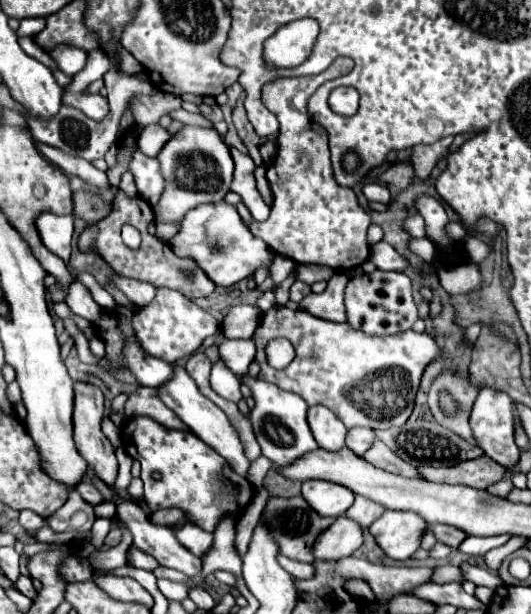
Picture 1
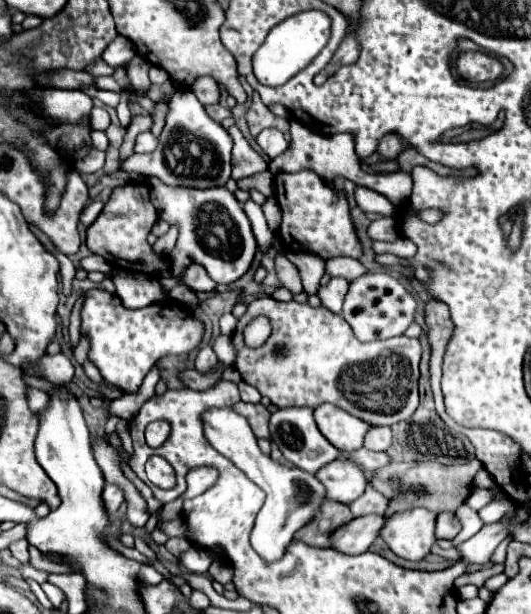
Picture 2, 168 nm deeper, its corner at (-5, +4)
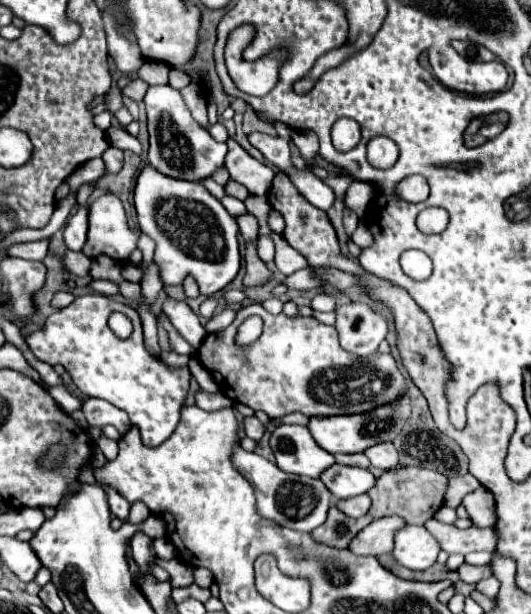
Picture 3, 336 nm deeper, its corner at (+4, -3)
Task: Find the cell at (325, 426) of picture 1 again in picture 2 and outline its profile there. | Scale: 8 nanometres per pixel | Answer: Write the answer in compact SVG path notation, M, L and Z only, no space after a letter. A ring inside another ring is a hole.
M323 403L315 409L315 421L317 427L321 427L325 439L329 439L329 443L339 447L341 451L353 451L363 447L363 439L373 427L331 403Z

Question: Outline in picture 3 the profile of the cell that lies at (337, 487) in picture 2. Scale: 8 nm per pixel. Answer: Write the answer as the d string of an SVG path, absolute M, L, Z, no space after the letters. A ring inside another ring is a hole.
M334 464L324 474L320 474L320 480L330 490L330 494L336 500L346 500L352 496L360 496L368 492L374 486L374 474L364 468L352 468Z

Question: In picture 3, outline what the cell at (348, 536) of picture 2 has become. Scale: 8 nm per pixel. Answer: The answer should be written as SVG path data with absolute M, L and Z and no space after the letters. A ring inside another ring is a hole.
M386 516L386 518L374 520L372 524L368 524L364 530L360 530L352 538L348 550L358 556L380 556L384 552L392 552L394 532L404 524L406 522L396 516Z

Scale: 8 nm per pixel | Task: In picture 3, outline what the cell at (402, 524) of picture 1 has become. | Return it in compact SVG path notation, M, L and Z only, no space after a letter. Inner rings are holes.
M406 524L404 528L396 530L392 556L398 564L410 570L424 570L436 562L438 552L440 546L436 538L424 526Z

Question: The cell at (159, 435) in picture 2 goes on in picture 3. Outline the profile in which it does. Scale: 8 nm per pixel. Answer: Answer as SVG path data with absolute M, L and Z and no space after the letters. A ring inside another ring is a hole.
M84 294L70 306L56 310L42 330L26 336L26 342L38 360L52 366L62 364L82 394L104 398L116 408L128 412L130 422L140 430L144 446L158 448L174 432L188 392L190 370L170 370L146 352L142 322L136 308L102 294ZM116 310L126 312L134 324L134 332L126 340L120 340L108 328L108 316Z

